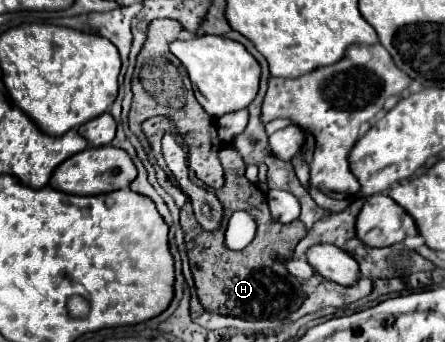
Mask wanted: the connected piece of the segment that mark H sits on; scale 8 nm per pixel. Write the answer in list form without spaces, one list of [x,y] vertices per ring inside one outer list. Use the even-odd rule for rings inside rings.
[[[231,146],[223,148],[219,152],[219,160],[225,170],[225,186],[221,190],[213,190],[203,184],[203,188],[213,192],[223,204],[225,218],[221,226],[215,232],[207,232],[195,220],[191,202],[185,202],[181,208],[181,228],[185,234],[185,246],[191,264],[191,274],[195,278],[197,296],[205,306],[205,310],[215,314],[241,316],[245,320],[265,320],[265,318],[283,320],[287,314],[295,312],[305,298],[301,284],[297,280],[291,280],[289,272],[285,270],[285,260],[293,254],[295,244],[307,234],[307,228],[303,226],[301,220],[293,220],[291,224],[281,224],[271,218],[263,190],[245,178],[245,162],[235,148]],[[229,210],[247,210],[257,222],[257,234],[253,242],[239,252],[227,250],[223,244]]]

